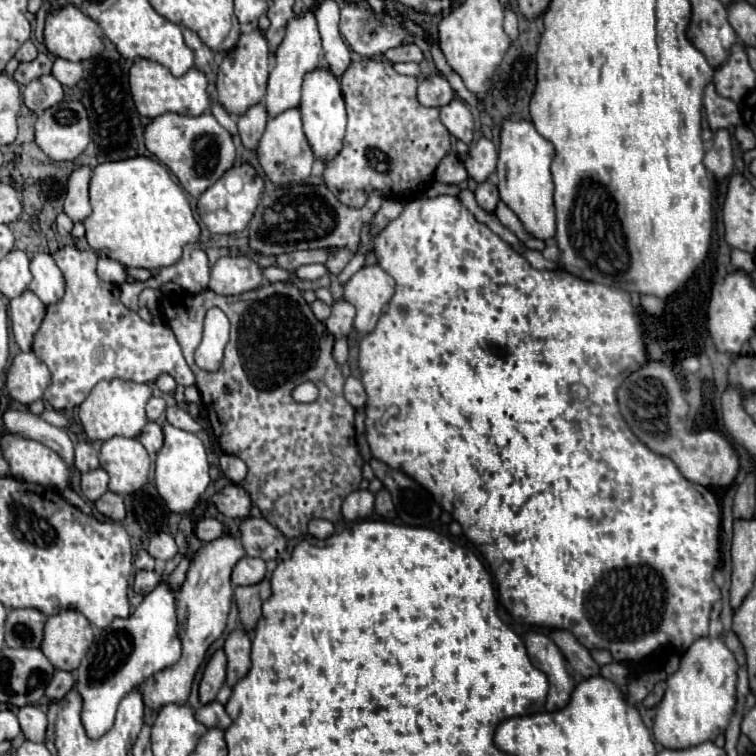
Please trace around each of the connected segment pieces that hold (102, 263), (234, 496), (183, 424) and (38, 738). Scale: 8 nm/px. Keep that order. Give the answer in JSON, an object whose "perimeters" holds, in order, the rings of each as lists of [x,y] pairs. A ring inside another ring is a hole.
{"perimeters":[[[[99,255],[99,261],[97,261],[97,275],[107,281],[107,283],[115,283],[115,285],[123,285],[127,281],[127,269],[123,265],[119,265],[117,261],[113,259],[107,259],[103,255]]],[[[227,485],[223,491],[215,493],[213,499],[215,507],[225,515],[225,517],[239,517],[245,519],[251,513],[251,497],[241,485]]],[[[177,405],[175,407],[167,407],[167,421],[177,427],[177,429],[183,429],[183,431],[191,431],[191,433],[197,433],[201,431],[201,425],[183,409],[179,409]]],[[[33,705],[21,707],[19,713],[19,723],[21,723],[21,731],[25,735],[25,739],[35,741],[35,743],[43,743],[45,739],[45,731],[47,731],[47,715]]]]}

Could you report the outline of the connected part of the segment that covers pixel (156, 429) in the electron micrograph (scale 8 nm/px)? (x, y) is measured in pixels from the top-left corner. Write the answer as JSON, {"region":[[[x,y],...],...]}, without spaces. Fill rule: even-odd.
{"region":[[[147,423],[143,433],[139,435],[139,441],[143,443],[143,447],[149,451],[149,453],[157,453],[161,447],[163,447],[163,429],[159,423]]]}

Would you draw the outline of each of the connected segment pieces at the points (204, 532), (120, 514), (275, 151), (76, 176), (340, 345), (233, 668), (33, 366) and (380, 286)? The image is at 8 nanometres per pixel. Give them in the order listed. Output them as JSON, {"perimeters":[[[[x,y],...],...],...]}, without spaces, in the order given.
{"perimeters":[[[[201,519],[201,521],[197,521],[197,525],[195,525],[195,535],[197,535],[203,543],[209,543],[209,541],[221,537],[223,531],[225,531],[225,527],[223,527],[223,523],[219,523],[217,519]]],[[[107,491],[99,501],[95,501],[95,507],[99,513],[103,513],[105,517],[113,519],[113,521],[123,521],[125,519],[125,505],[123,505],[123,497]]],[[[297,109],[285,111],[283,115],[277,115],[275,119],[267,121],[267,129],[265,129],[261,143],[257,147],[257,157],[259,157],[259,163],[265,171],[265,175],[275,185],[299,183],[311,175],[311,167],[313,167],[315,157],[313,157],[313,151],[311,151],[305,135],[303,135],[301,113]]],[[[79,167],[69,177],[69,187],[67,187],[67,197],[65,197],[65,213],[73,219],[73,223],[83,223],[91,215],[89,179],[91,179],[89,167]]],[[[341,337],[335,341],[335,349],[333,349],[333,355],[339,363],[345,363],[347,361],[347,353],[349,353],[349,347],[347,347],[347,337]]],[[[235,629],[225,641],[227,655],[227,685],[233,689],[237,681],[241,681],[251,667],[251,639],[245,631]]],[[[33,351],[19,353],[13,359],[7,371],[5,387],[17,403],[31,405],[33,401],[43,397],[43,391],[49,385],[51,385],[51,373],[47,365]]],[[[377,263],[363,265],[345,283],[345,299],[357,309],[353,327],[359,333],[371,333],[393,293],[395,281],[391,275],[387,275]]]]}

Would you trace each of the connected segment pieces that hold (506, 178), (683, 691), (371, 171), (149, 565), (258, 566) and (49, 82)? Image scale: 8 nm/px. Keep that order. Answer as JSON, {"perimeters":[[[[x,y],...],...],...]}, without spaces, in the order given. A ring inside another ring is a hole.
{"perimeters":[[[[505,119],[501,125],[501,145],[497,163],[497,187],[501,201],[515,211],[525,229],[537,239],[555,235],[555,205],[553,205],[553,179],[549,165],[555,157],[553,145],[541,137],[531,121]]],[[[701,637],[697,639],[681,657],[681,667],[667,677],[667,691],[657,705],[657,715],[653,723],[653,737],[665,749],[687,749],[705,741],[715,741],[717,735],[725,733],[727,723],[735,711],[735,683],[737,683],[737,661],[727,649],[721,637]]],[[[359,59],[353,61],[347,69],[347,75],[343,75],[341,93],[347,107],[347,135],[339,155],[325,163],[323,177],[329,191],[343,205],[353,209],[361,209],[373,191],[393,199],[415,199],[419,193],[425,193],[425,189],[433,185],[433,175],[439,161],[451,151],[451,135],[439,119],[439,109],[423,107],[417,101],[417,79],[395,73],[389,61]]],[[[145,549],[137,551],[137,555],[135,555],[135,567],[137,569],[153,569],[153,565],[155,565],[155,559]]],[[[243,557],[233,569],[233,585],[255,585],[265,577],[265,561],[257,557]]],[[[43,75],[39,79],[33,79],[23,91],[25,105],[37,115],[41,115],[49,107],[61,103],[63,97],[65,97],[63,85],[53,75]]]]}

